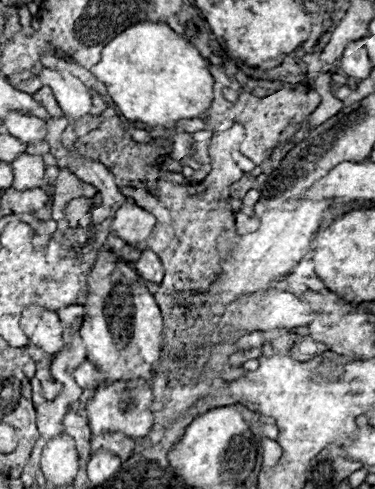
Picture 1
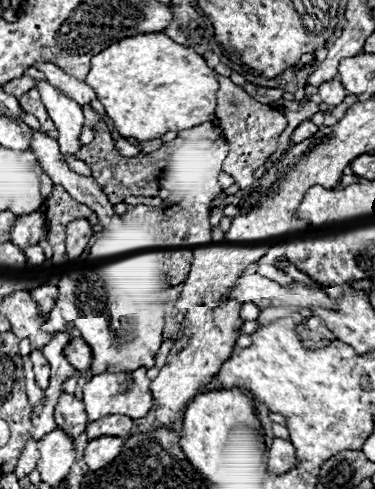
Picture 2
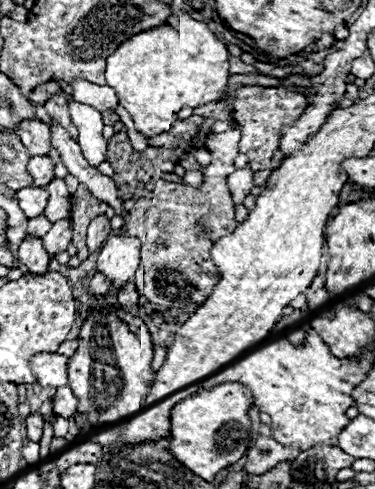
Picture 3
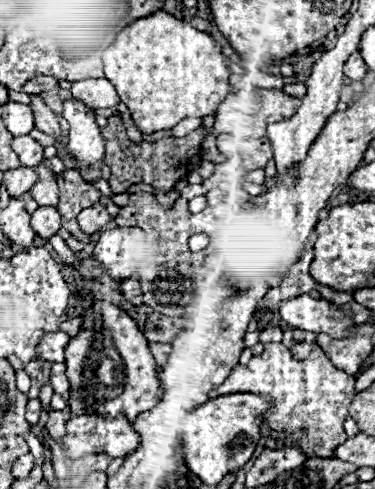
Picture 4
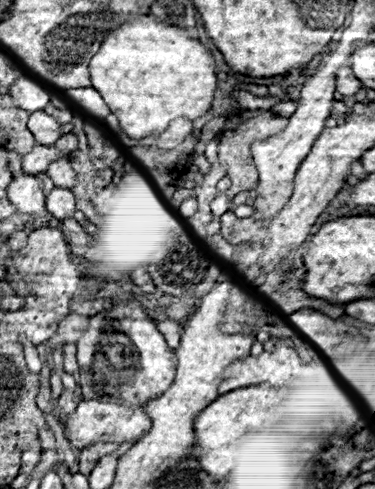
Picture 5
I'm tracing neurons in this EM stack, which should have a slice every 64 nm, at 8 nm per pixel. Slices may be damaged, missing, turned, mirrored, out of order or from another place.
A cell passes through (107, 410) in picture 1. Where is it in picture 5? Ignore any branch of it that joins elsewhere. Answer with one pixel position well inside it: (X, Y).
(92, 422)

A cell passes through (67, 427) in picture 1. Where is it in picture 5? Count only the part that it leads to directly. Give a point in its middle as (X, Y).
(70, 401)

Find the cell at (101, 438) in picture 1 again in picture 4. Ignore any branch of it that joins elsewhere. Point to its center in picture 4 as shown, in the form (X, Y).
(92, 463)

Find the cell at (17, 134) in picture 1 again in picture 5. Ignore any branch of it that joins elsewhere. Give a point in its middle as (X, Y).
(26, 93)

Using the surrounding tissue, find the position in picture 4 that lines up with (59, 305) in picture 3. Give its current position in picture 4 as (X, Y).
(52, 284)

